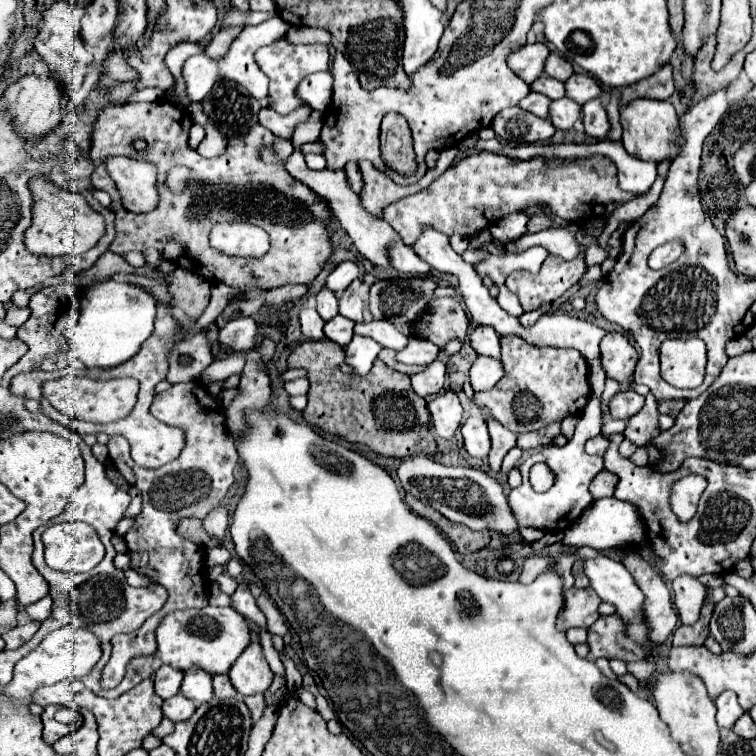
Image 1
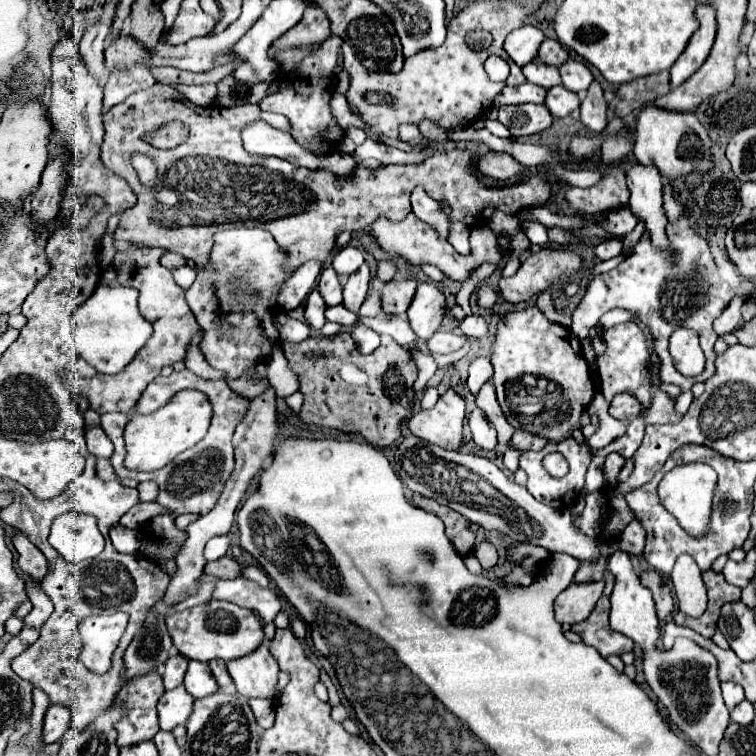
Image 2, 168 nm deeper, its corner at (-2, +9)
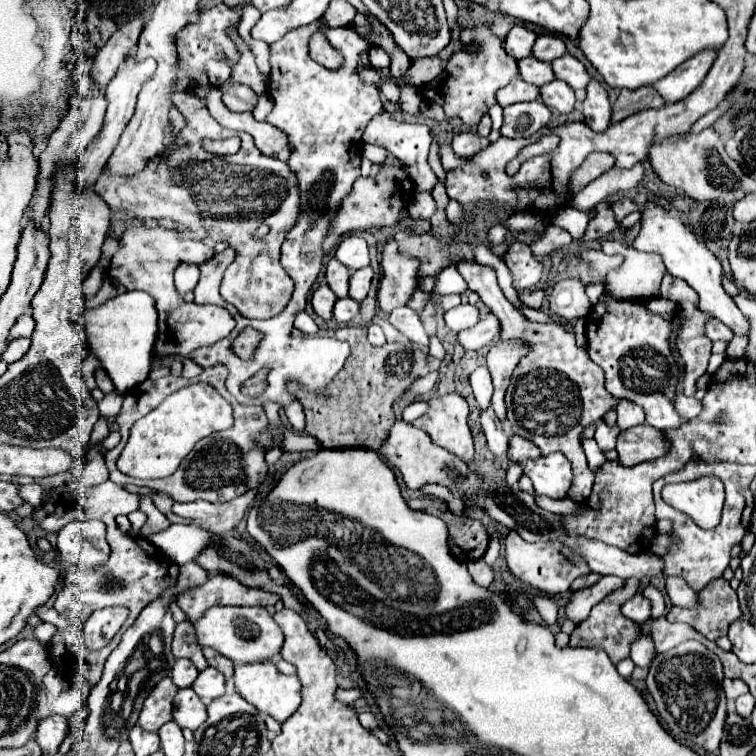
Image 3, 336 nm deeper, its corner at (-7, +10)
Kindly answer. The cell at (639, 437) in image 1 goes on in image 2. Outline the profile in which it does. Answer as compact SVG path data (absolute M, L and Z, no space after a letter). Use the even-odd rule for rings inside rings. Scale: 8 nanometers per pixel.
M654 387L652 395L654 395L652 397L652 405L650 405L648 415L646 415L648 425L654 425L654 423L676 423L676 421L682 419L682 413L678 413L674 409L676 397L670 397L660 387Z

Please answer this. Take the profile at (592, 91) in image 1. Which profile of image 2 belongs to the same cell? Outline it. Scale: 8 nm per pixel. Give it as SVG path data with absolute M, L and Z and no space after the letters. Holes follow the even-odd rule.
M568 59L566 63L562 63L562 67L558 67L560 77L562 77L562 85L574 93L584 93L590 83L594 81L590 69L574 59Z

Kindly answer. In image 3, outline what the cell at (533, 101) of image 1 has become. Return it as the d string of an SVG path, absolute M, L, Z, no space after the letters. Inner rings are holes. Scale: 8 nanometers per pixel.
M521 78L513 80L511 84L503 86L497 92L497 102L505 108L509 104L517 104L517 102L529 102L529 100L537 100L539 98L539 88L531 86L529 82L523 82Z

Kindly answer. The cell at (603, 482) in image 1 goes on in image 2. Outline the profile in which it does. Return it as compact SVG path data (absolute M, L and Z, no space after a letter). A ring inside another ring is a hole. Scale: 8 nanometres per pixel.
M610 453L604 461L604 467L606 467L606 473L604 473L604 479L606 479L606 485L614 485L614 477L620 473L620 469L624 467L626 459L620 455L620 453Z

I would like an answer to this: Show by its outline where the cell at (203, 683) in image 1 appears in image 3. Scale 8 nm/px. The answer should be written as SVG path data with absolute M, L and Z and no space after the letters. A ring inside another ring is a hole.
M207 666L205 670L199 672L199 676L197 676L197 680L193 682L191 688L197 692L197 696L203 702L211 702L211 700L225 694L225 678L219 670Z

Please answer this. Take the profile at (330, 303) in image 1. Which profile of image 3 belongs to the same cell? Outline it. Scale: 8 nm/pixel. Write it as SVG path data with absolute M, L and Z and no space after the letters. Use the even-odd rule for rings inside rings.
M335 258L329 260L327 270L325 270L325 280L329 284L329 288L333 290L333 294L337 298L345 298L347 296L347 282L349 282L349 270Z

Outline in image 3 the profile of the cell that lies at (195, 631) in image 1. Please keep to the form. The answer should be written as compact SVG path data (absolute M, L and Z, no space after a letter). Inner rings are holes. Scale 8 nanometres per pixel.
M213 606L203 612L199 620L191 622L201 648L213 648L235 664L251 664L271 660L283 646L283 632L265 608L239 608L239 606Z

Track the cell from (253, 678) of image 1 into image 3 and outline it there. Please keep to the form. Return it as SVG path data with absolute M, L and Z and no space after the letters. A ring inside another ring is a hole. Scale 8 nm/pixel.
M271 660L235 666L235 684L237 684L237 692L249 704L253 704L257 710L267 712L269 716L277 718L279 722L285 722L295 712L295 708L299 708L299 702L301 702L301 682L299 682L299 678L279 672L277 666Z

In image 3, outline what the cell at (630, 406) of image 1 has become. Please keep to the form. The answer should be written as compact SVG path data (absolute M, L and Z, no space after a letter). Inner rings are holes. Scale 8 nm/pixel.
M629 400L617 402L617 426L621 430L639 426L639 424L643 424L643 420L645 420L645 412L641 406L637 406L635 402L629 402Z

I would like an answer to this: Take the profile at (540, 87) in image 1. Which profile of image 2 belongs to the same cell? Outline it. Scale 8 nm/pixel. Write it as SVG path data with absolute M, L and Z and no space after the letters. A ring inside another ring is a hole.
M530 61L526 67L522 67L522 73L524 77L534 83L534 85L540 85L544 89L550 89L554 85L560 85L560 73L558 73L558 67L550 67L546 63L538 63L538 61Z

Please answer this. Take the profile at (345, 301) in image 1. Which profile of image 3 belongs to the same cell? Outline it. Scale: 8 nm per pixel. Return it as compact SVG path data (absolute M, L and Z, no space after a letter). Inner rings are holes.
M371 266L353 272L353 276L349 280L349 298L353 298L355 302L363 302L367 292L369 292L371 278L373 278L373 268Z

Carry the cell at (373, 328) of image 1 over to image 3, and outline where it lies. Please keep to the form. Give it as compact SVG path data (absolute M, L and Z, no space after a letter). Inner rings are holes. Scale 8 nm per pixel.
M401 306L401 308L395 308L391 314L389 314L389 322L401 332L405 334L411 342L415 344L421 344L421 346L427 346L429 344L429 336L417 316L417 312L413 312L411 308L407 306Z

